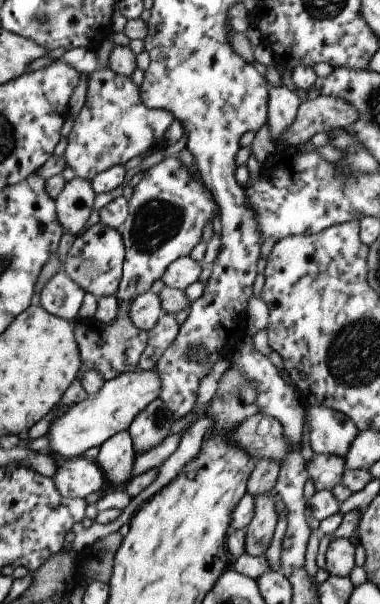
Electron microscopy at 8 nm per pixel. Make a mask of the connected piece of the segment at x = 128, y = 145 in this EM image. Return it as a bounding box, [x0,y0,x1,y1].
[63,69,173,178]

